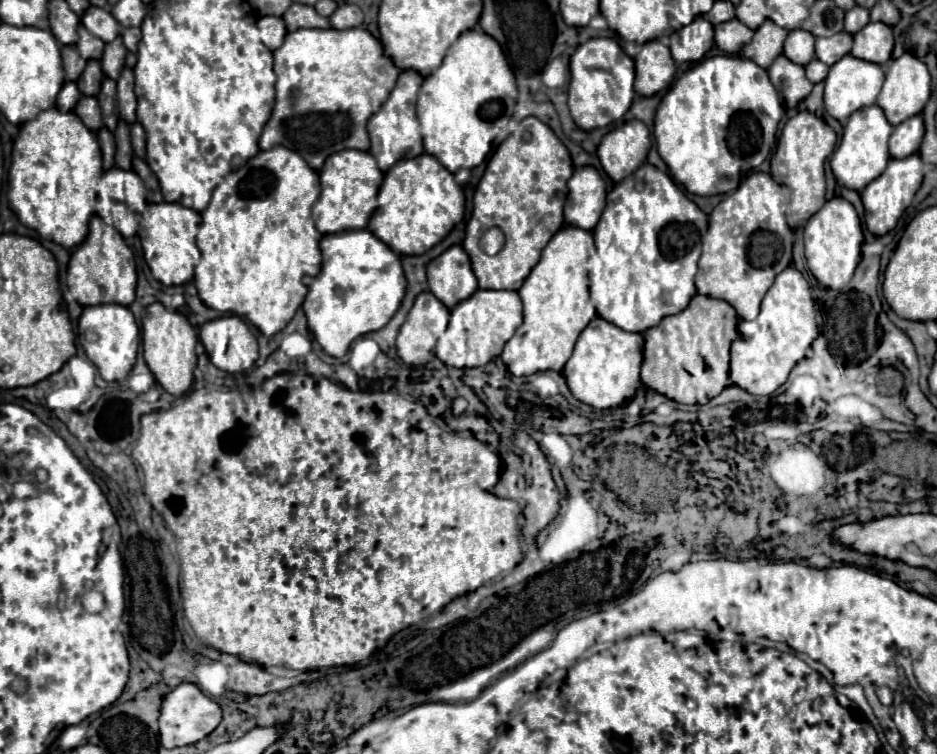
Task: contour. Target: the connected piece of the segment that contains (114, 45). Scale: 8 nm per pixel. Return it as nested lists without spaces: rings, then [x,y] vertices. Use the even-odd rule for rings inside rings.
[[[118,36],[116,40],[112,40],[112,42],[106,44],[100,64],[102,64],[102,70],[104,70],[104,74],[106,74],[108,78],[118,80],[118,74],[120,74],[120,70],[122,70],[122,66],[124,66],[126,54],[128,54],[128,50],[124,48],[120,36]]]

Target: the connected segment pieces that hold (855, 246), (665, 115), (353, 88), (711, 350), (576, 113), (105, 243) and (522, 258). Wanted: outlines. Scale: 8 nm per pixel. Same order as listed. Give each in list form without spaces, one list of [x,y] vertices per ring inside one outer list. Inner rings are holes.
[[[844,198],[828,200],[804,226],[804,246],[810,272],[832,290],[844,290],[861,259],[862,224],[854,206]]]
[[[712,56],[686,70],[662,98],[656,110],[654,138],[660,158],[666,162],[672,178],[690,194],[726,194],[738,188],[742,176],[742,162],[730,152],[724,141],[724,135],[730,132],[730,122],[758,122],[770,154],[770,148],[776,142],[776,118],[781,119],[784,115],[784,105],[781,106],[778,92],[764,68],[740,56]]]
[[[296,30],[288,32],[284,44],[274,52],[274,74],[276,74],[276,104],[270,120],[260,136],[260,148],[270,150],[270,146],[286,146],[308,162],[312,170],[322,170],[324,160],[342,150],[368,150],[370,138],[366,132],[366,120],[370,114],[378,112],[380,106],[390,96],[400,70],[392,60],[384,56],[380,40],[376,40],[368,30]]]
[[[696,294],[684,312],[666,316],[659,325],[643,334],[642,382],[680,404],[706,404],[730,382],[730,342],[738,336],[736,326],[738,316],[728,302]]]
[[[592,38],[586,44],[578,46],[574,54],[570,56],[570,86],[568,86],[568,108],[574,118],[574,122],[582,130],[594,130],[594,128],[604,128],[616,120],[620,120],[626,110],[632,104],[634,98],[634,60],[618,46],[616,40],[612,38]]]
[[[94,216],[90,222],[88,238],[72,250],[68,262],[67,280],[62,287],[66,303],[78,302],[82,306],[98,306],[118,302],[120,306],[130,306],[135,300],[137,273],[132,250],[126,246],[120,232]]]
[[[534,116],[524,118],[516,126],[516,130],[496,148],[496,152],[488,160],[484,176],[480,178],[480,182],[475,187],[472,218],[467,221],[466,238],[462,244],[462,248],[470,256],[472,270],[478,278],[478,288],[482,288],[482,290],[518,290],[522,286],[522,282],[526,280],[530,270],[538,264],[544,246],[564,226],[562,206],[566,200],[566,182],[572,172],[574,172],[574,166],[572,166],[568,148],[558,140],[558,136],[552,132],[550,126],[546,126],[544,122],[540,122]],[[490,226],[498,226],[506,236],[506,244],[496,256],[484,254],[478,246],[482,232],[488,230]]]

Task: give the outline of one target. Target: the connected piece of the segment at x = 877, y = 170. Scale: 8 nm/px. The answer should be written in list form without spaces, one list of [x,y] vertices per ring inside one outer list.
[[[872,104],[862,110],[856,110],[848,118],[844,126],[842,142],[830,158],[830,168],[838,184],[860,192],[866,188],[866,182],[872,182],[874,178],[878,178],[878,174],[882,174],[882,170],[886,168],[886,162],[890,160],[890,152],[888,152],[890,134],[892,134],[892,126],[890,122],[886,122],[886,116],[882,114],[880,106]]]

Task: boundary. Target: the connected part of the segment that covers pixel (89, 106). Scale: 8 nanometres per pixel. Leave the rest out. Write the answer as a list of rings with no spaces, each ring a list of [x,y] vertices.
[[[82,96],[78,106],[74,108],[74,112],[78,114],[78,118],[82,118],[84,126],[90,128],[92,132],[102,128],[102,114],[100,114],[100,106],[96,102],[96,98],[92,96]]]

